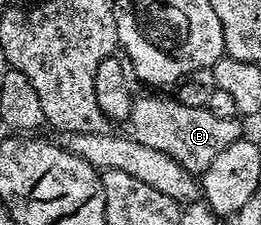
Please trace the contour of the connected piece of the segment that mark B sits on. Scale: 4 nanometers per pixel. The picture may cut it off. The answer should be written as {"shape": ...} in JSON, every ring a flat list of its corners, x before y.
{"shape":[[148,93,135,100,132,105,132,117,130,120,131,138,137,139,149,149,156,149,158,153,164,153,174,157,182,165,182,169,193,173,203,173,226,149,228,145,234,145,234,141,242,138,239,118,226,120,214,117,207,107,191,107,182,105,175,97,166,96,164,93]]}

